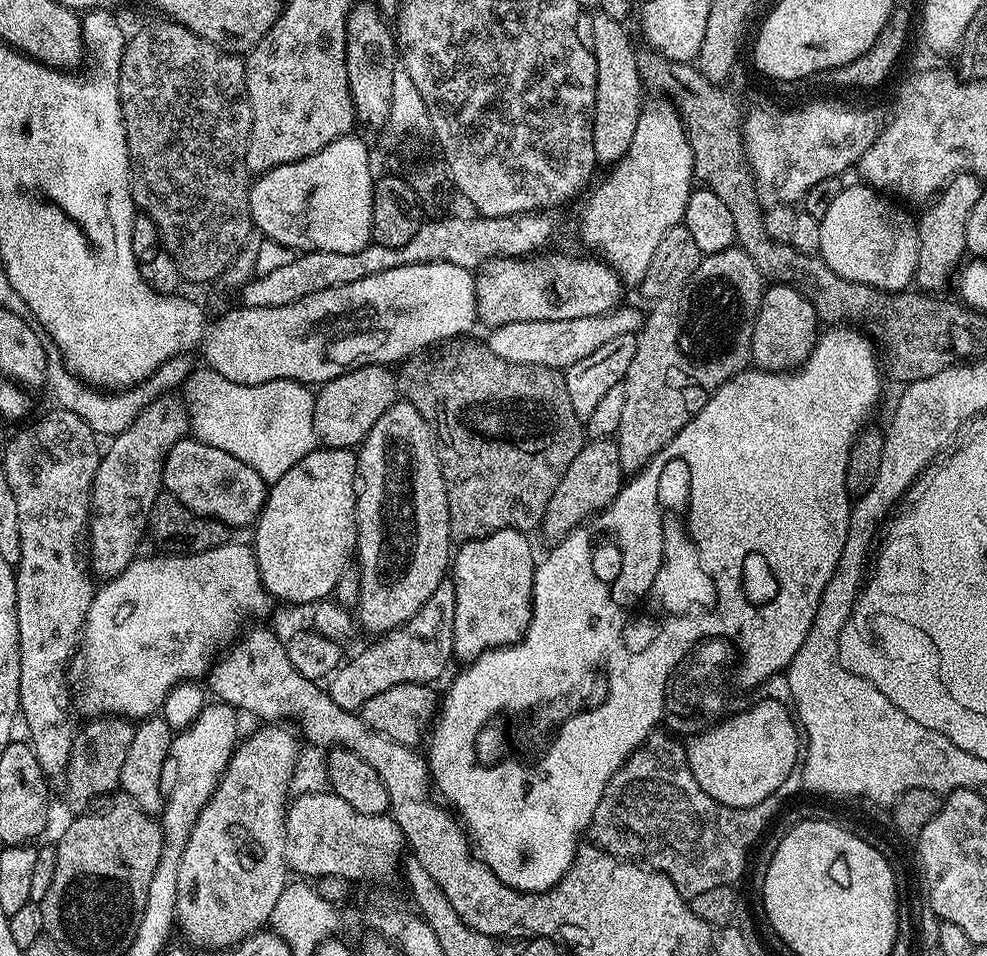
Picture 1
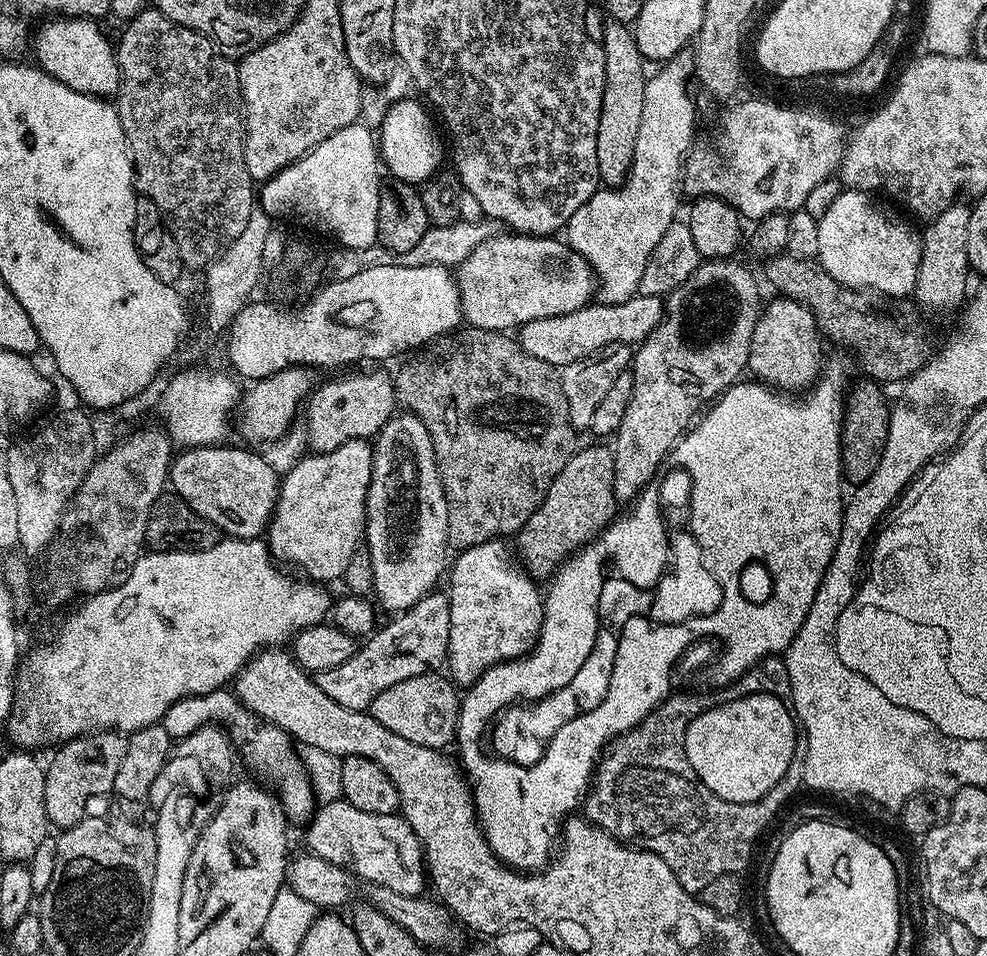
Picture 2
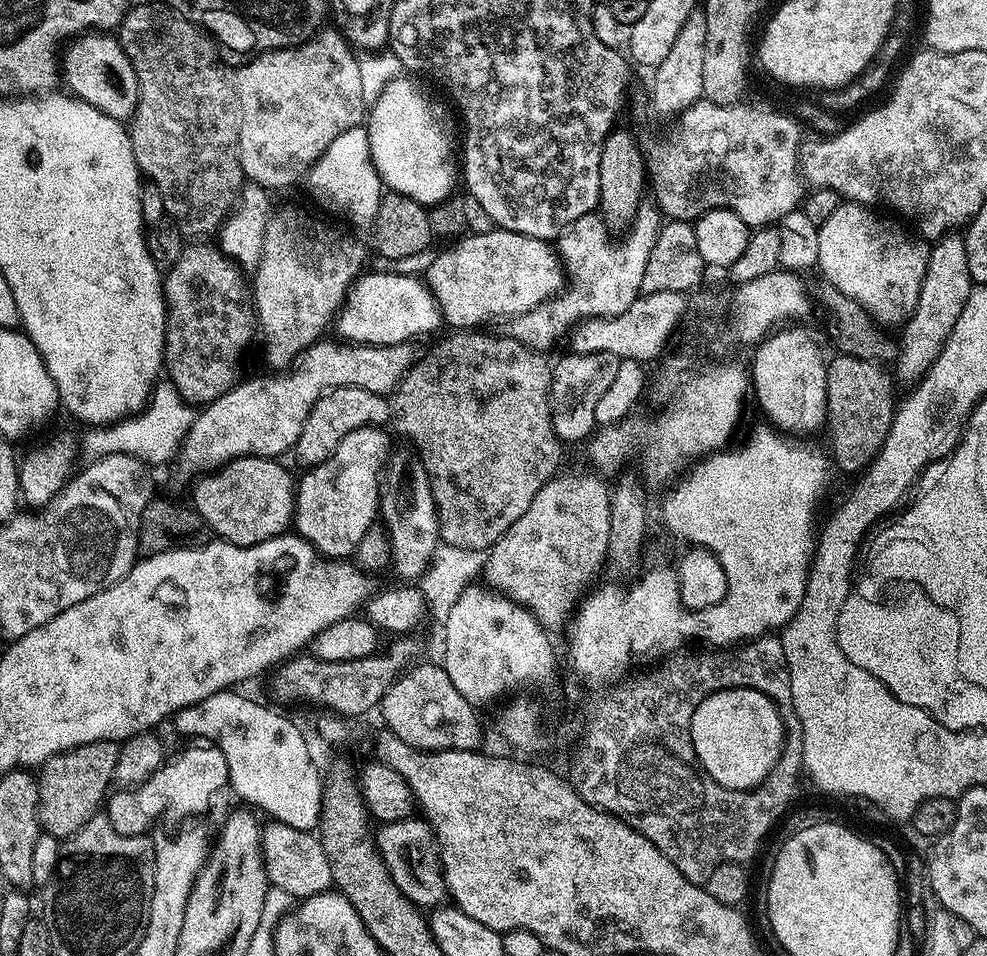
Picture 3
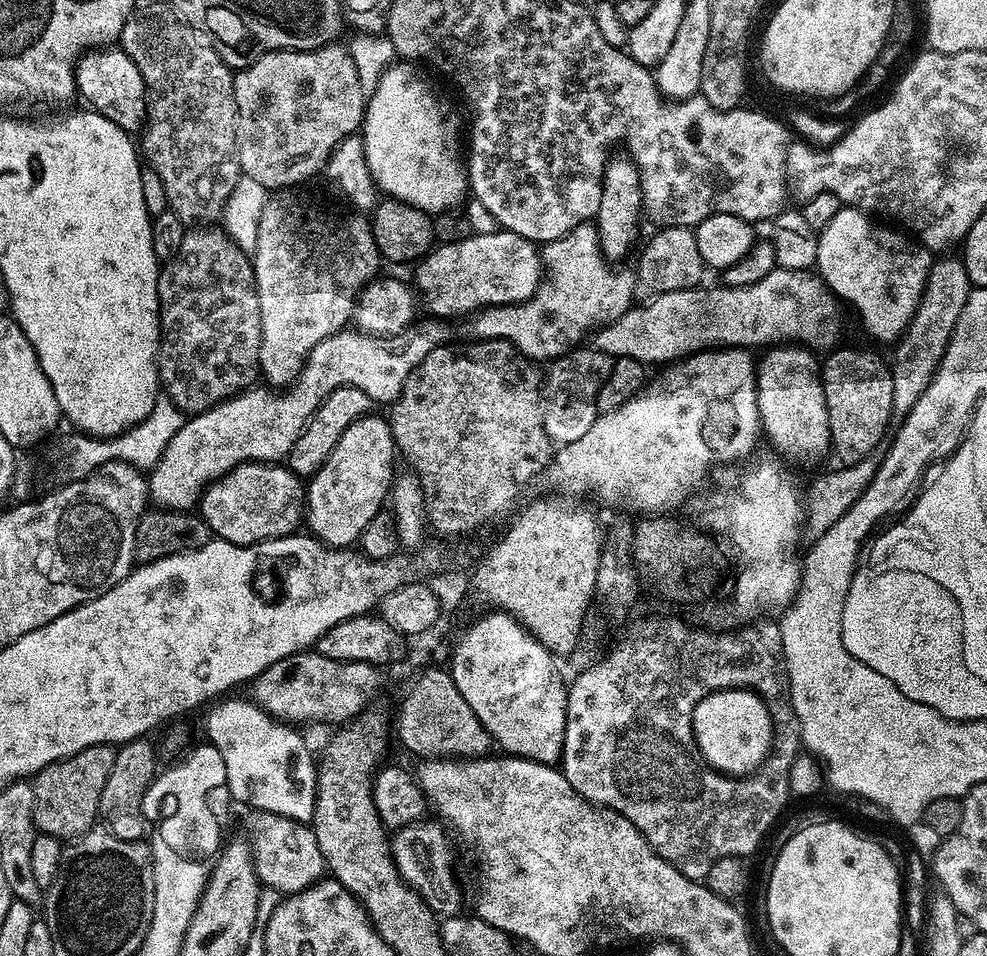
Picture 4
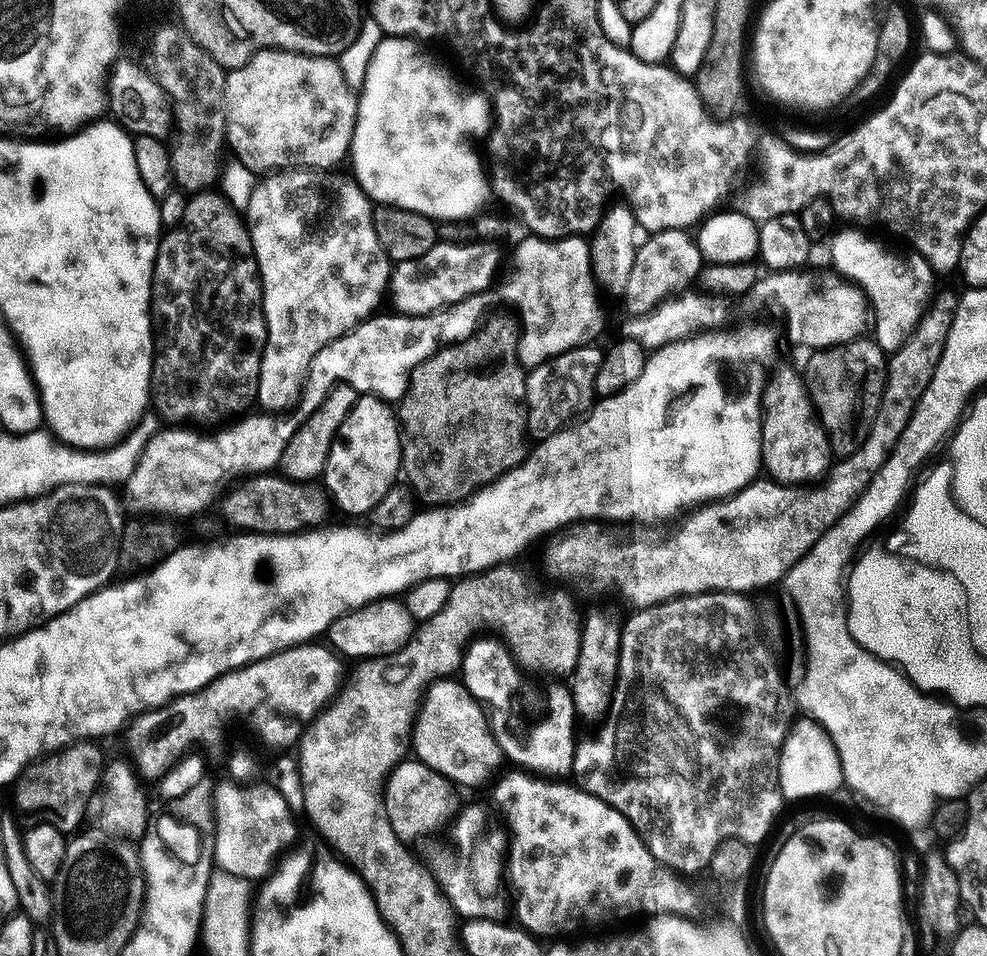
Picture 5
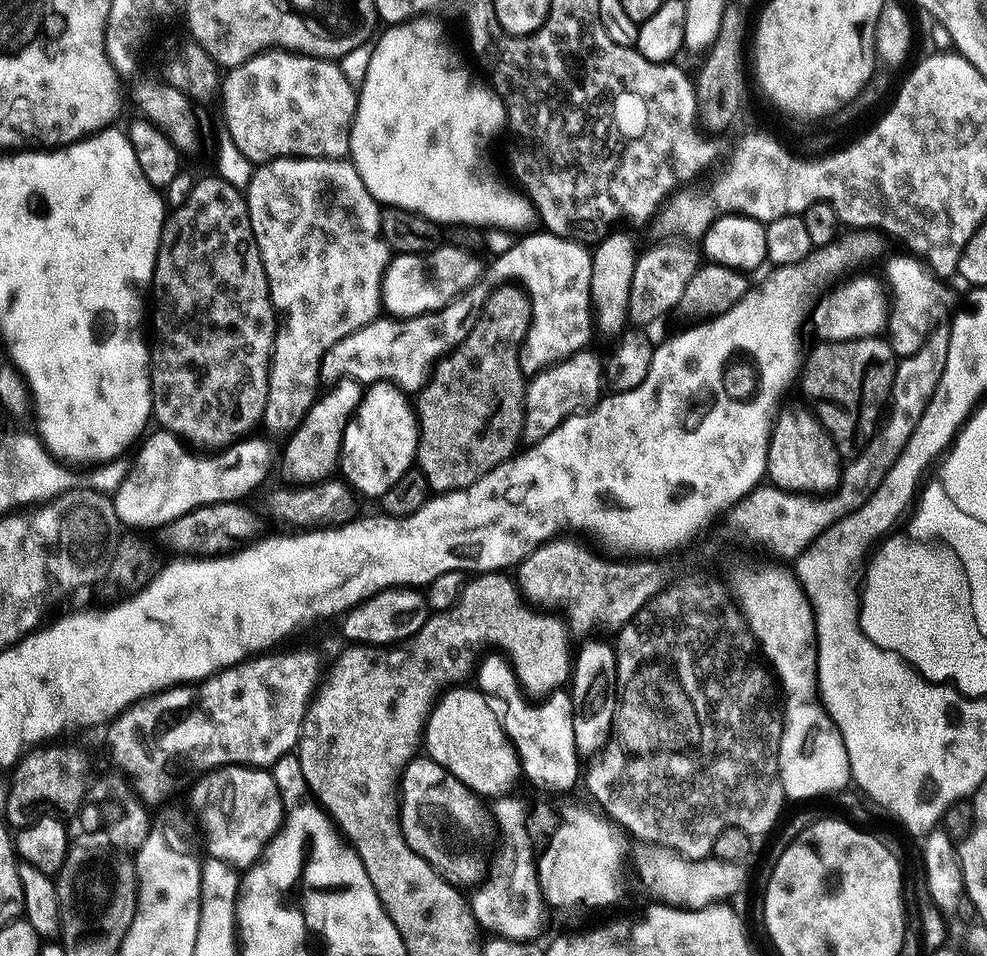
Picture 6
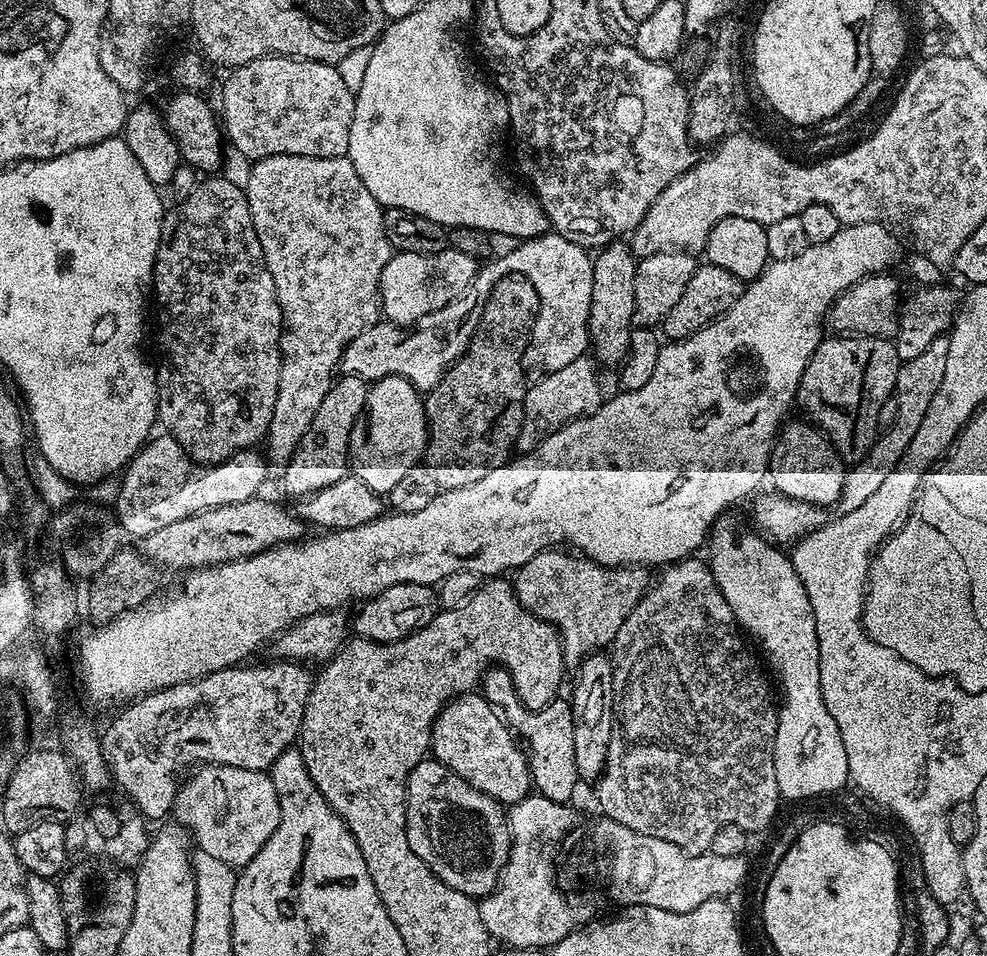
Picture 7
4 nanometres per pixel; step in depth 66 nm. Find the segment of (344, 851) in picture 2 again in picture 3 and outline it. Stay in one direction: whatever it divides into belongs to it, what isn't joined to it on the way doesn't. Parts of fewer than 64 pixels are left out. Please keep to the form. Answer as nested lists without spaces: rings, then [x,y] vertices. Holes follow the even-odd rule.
[[[409,818],[407,820],[395,820],[389,824],[381,823],[380,828],[375,829],[374,845],[379,853],[384,866],[392,881],[398,886],[398,890],[411,902],[424,910],[431,910],[437,905],[443,905],[446,900],[446,889],[444,886],[444,871],[440,869],[440,853],[436,846],[436,835],[423,818]]]

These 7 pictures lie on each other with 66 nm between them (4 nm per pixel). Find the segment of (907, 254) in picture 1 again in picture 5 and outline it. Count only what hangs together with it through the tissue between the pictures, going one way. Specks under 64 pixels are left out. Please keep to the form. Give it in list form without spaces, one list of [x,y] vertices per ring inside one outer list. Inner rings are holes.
[[[844,226],[848,228],[844,228],[841,230],[840,233],[837,231],[835,235],[831,237],[832,240],[832,264],[831,267],[835,269],[837,273],[845,281],[851,282],[852,284],[859,287],[860,291],[864,293],[865,296],[868,298],[868,303],[870,305],[870,316],[871,319],[874,321],[874,328],[876,324],[876,333],[874,333],[874,339],[876,344],[879,346],[879,348],[885,353],[885,354],[891,354],[893,352],[897,352],[903,344],[906,343],[908,340],[909,334],[913,332],[914,329],[918,326],[918,322],[922,317],[924,317],[925,310],[928,309],[929,303],[934,295],[934,287],[932,288],[932,279],[934,279],[934,273],[931,268],[931,266],[928,265],[928,260],[925,258],[925,256],[920,255],[919,252],[912,250],[909,251],[909,256],[903,256],[900,252],[891,252],[890,249],[887,248],[886,245],[883,244],[880,240],[875,240],[872,236],[867,236],[864,232],[859,232],[859,227],[856,226]]]

